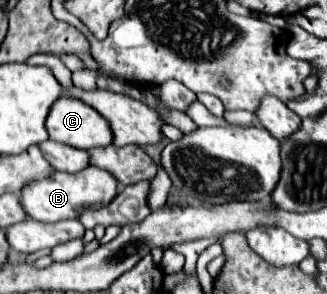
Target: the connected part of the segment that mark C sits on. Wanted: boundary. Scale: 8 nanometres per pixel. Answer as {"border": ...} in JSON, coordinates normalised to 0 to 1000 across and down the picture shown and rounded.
{"border":[[[190,323],[153,371],[141,439],[153,473],[232,507],[287,507],[343,486],[336,425],[257,344]]]}

